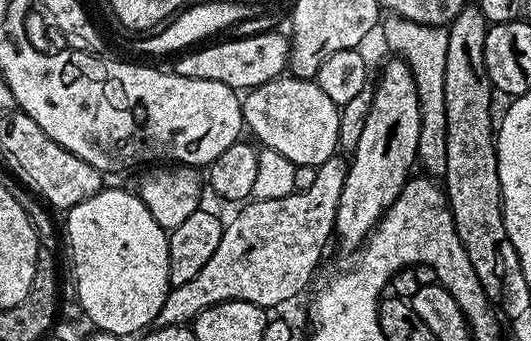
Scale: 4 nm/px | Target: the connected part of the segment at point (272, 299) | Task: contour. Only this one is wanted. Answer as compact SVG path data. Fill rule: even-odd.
M336 155L325 159L315 170L315 178L307 190L295 190L281 199L252 200L244 204L239 214L224 224L221 243L217 243L217 251L213 251L209 263L189 279L189 283L181 283L167 290L167 298L159 312L159 325L187 325L194 322L201 311L213 307L222 301L244 301L254 305L270 307L283 305L291 301L303 288L312 284L316 276L315 268L323 257L323 248L327 240L332 240L335 232L335 216L341 199L341 191L347 178L348 158Z

